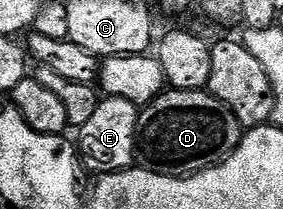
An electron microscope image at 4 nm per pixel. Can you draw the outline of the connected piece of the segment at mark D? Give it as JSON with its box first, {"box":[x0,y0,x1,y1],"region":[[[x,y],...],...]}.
{"box":[137,89,245,177],"region":[[[167,89],[140,110],[137,159],[146,170],[158,175],[190,177],[225,162],[235,152],[237,145],[243,140],[244,134],[245,128],[237,121],[237,117],[233,117],[230,109],[221,101],[217,101],[217,97],[213,97],[210,91],[206,89],[201,91]]]}

